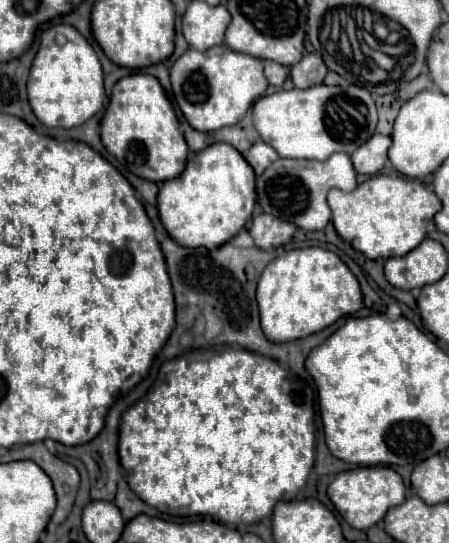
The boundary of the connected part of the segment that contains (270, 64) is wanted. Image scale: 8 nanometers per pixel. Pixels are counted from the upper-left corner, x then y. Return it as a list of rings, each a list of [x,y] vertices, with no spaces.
[[[265,60],[263,64],[265,64],[265,76],[267,76],[269,84],[283,86],[283,82],[287,78],[287,68],[281,66],[281,64],[277,64],[277,62],[273,62],[273,60]]]

